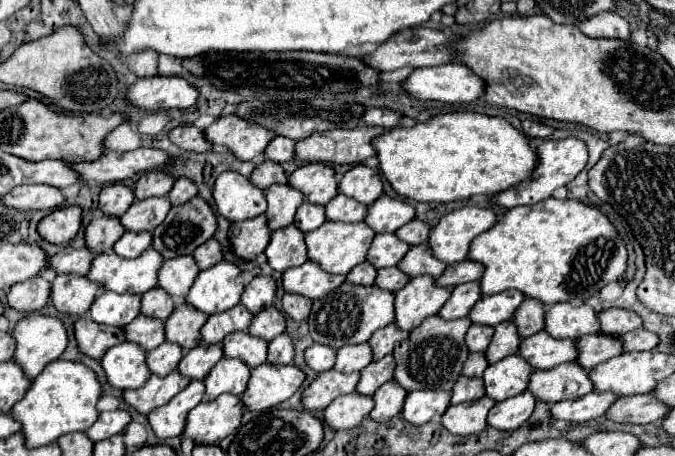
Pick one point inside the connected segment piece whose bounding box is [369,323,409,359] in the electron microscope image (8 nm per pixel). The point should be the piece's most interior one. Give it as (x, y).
(383, 340)

